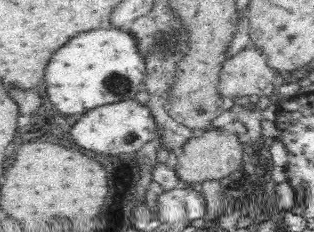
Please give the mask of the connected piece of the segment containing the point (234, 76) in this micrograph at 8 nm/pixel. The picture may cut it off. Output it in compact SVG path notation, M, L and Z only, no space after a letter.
M255 47L245 48L223 62L216 88L218 95L233 101L245 96L265 96L277 78L275 72L266 63L265 55Z

